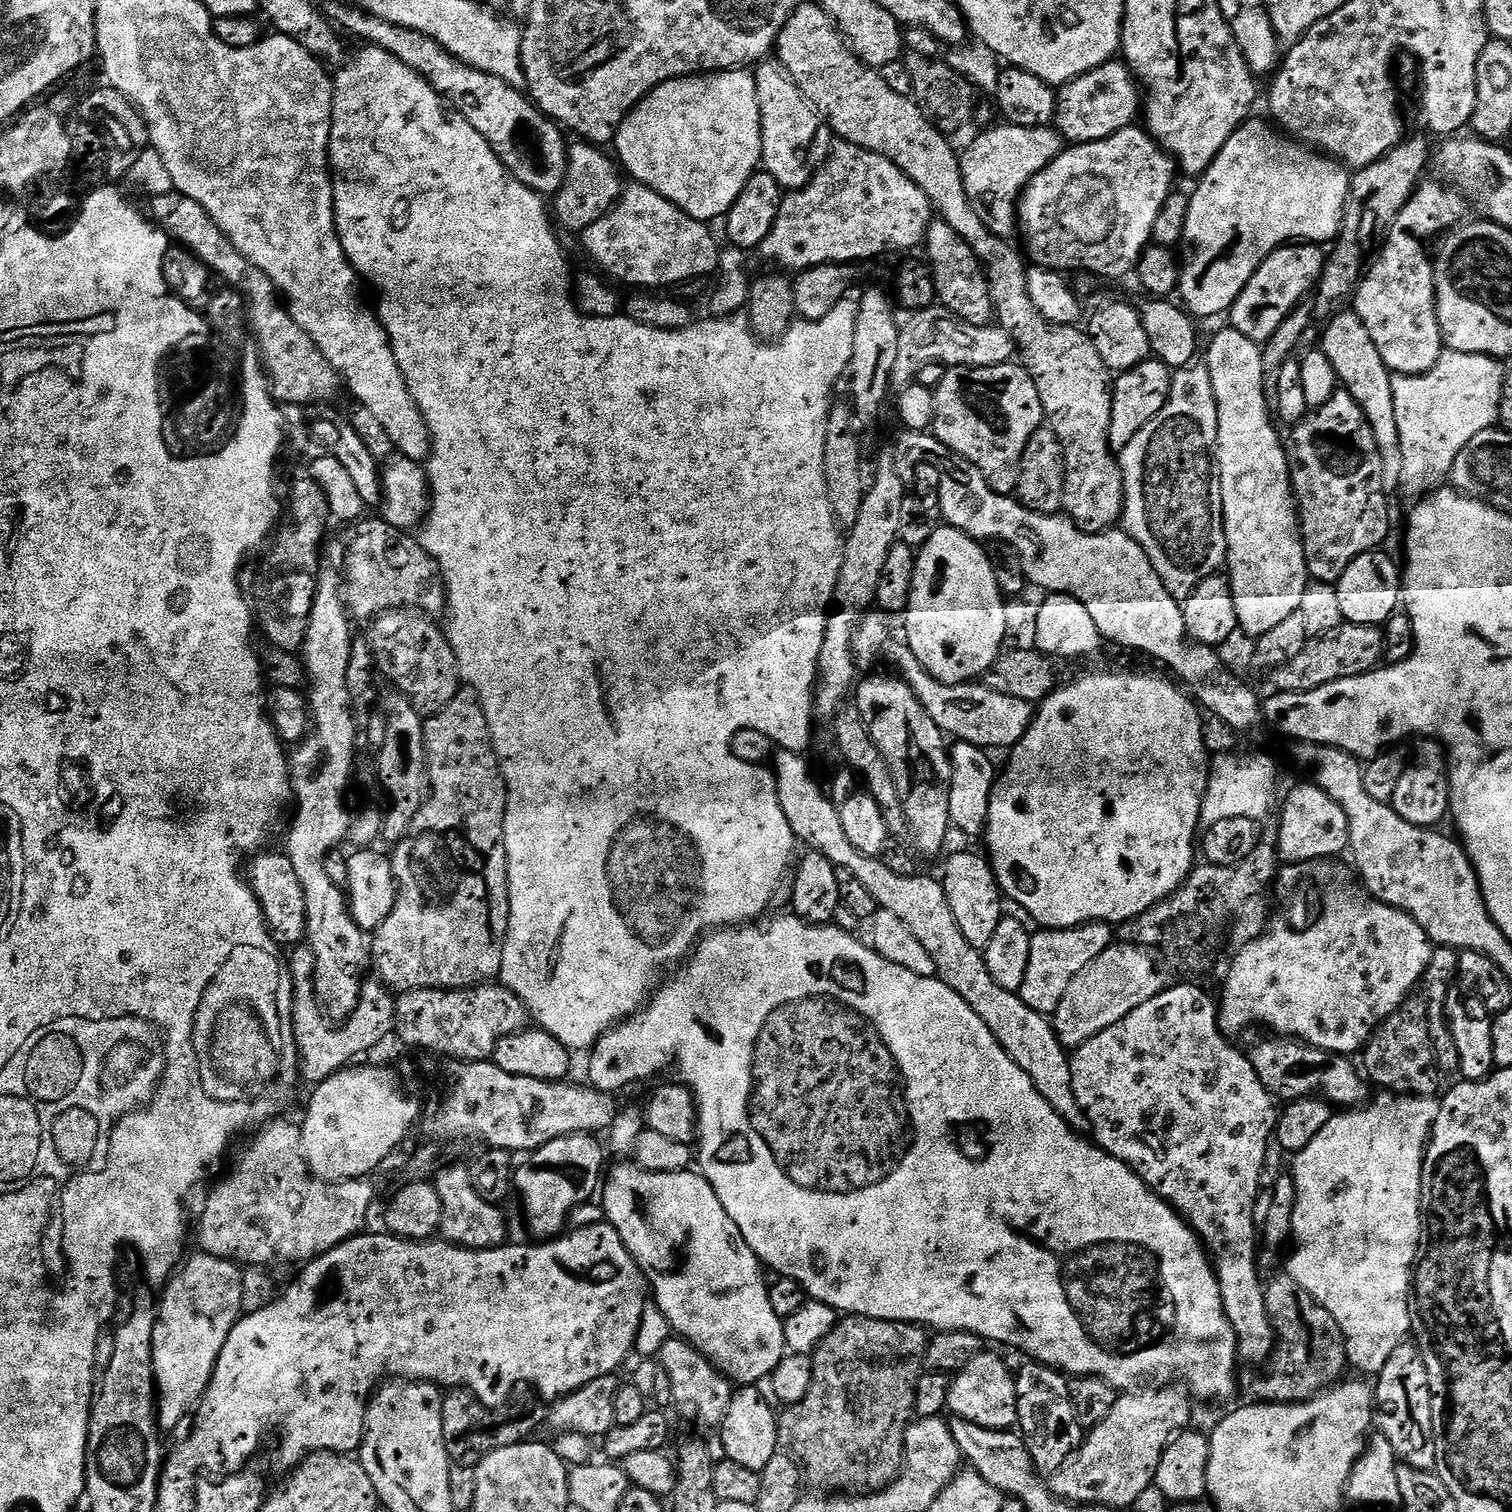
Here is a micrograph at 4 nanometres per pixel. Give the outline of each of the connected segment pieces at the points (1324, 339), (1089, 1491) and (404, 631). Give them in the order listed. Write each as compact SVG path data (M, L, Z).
M1340 310L1327 321L1324 333L1320 336L1319 351L1330 362L1337 381L1343 391L1352 396L1360 407L1363 416L1372 416L1372 424L1376 424L1376 440L1380 440L1380 448L1392 448L1392 440L1400 440L1394 422L1392 398L1392 379L1388 368L1382 362L1382 356L1370 342L1370 336L1356 316L1355 311Z
M1148 1390L1117 1395L1110 1414L1085 1435L1074 1455L1052 1473L1050 1492L1057 1501L1073 1506L1109 1504L1112 1508L1131 1509L1138 1494L1153 1487L1162 1454L1191 1425L1188 1423L1194 1404L1183 1391L1144 1391Z
M400 608L394 612L382 612L371 621L372 629L366 633L366 639L372 648L372 656L379 675L384 675L390 683L396 687L395 691L408 700L410 706L422 718L438 714L446 707L453 698L456 691L462 687L460 678L460 667L454 658L454 650L450 646L445 629L440 628L435 619L429 618L419 612L407 608Z

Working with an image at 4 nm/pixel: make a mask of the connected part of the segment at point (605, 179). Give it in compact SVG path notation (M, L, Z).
M587 142L568 144L568 173L564 179L564 185L554 197L555 223L559 227L561 224L568 232L582 234L590 226L594 226L594 222L598 222L616 207L620 194L626 187L625 181L620 181L622 172L617 161L611 155L603 156L600 152L603 151L597 145Z

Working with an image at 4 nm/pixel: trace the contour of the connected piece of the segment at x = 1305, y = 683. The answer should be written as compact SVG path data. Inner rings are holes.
M1341 622L1334 626L1334 630L1326 630L1326 634L1318 634L1307 640L1302 650L1298 650L1298 655L1290 658L1290 662L1281 668L1271 669L1267 673L1269 689L1272 692L1309 692L1335 680L1362 676L1379 665L1383 657L1383 643L1383 635L1377 627Z

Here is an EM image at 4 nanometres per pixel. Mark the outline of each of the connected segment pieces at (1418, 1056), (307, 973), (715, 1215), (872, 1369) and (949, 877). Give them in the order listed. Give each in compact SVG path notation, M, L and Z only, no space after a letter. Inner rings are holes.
M1413 994L1390 1018L1386 1018L1374 1030L1374 1034L1359 1053L1359 1067L1369 1085L1397 1092L1400 1096L1417 1096L1424 1100L1436 1092L1436 1080L1432 1077L1432 1040L1428 1037L1429 1001L1423 995Z
M296 946L291 949L290 971L292 973L292 1029L296 1039L296 1053L300 1056L300 1079L308 1086L315 1086L326 1082L336 1073L345 1071L359 1056L372 1052L384 1039L393 1035L396 1027L396 996L380 983L379 979L365 979L360 989L360 1001L350 1014L350 1018L343 1021L342 1026L335 1032L333 1025L326 1019L320 1004L316 1001L316 987L314 986L314 970L316 963L312 951L306 946Z
M620 1162L615 1165L616 1169L612 1173L609 1171L606 1181L602 1186L602 1196L604 1192L604 1212L607 1223L612 1225L614 1231L620 1235L626 1250L634 1258L634 1262L639 1266L640 1272L644 1275L645 1281L650 1285L650 1292L656 1295L654 1300L655 1307L659 1308L660 1313L666 1318L669 1329L679 1339L688 1341L693 1348L697 1348L700 1353L718 1369L723 1376L727 1376L729 1381L736 1386L756 1386L761 1382L767 1381L772 1375L772 1371L784 1361L786 1349L784 1346L784 1321L774 1314L774 1306L770 1306L768 1297L769 1281L764 1281L766 1275L759 1258L750 1250L746 1238L738 1230L734 1218L726 1214L726 1206L718 1202L718 1194L714 1194L714 1186L706 1182L706 1178L700 1175L699 1171L689 1170L686 1172L647 1172L635 1162Z
M845 1315L843 1318L837 1319L834 1330L810 1357L812 1381L810 1390L806 1390L806 1398L802 1398L802 1402L785 1407L778 1416L779 1447L799 1465L802 1469L803 1479L807 1483L809 1480L812 1484L832 1488L824 1490L839 1490L844 1494L871 1494L881 1492L896 1481L896 1477L900 1475L900 1466L904 1458L904 1435L908 1425L912 1423L916 1411L916 1387L924 1372L924 1355L928 1349L929 1339L929 1333L919 1324L896 1324L892 1320L871 1320L868 1316Z
M972 852L954 853L944 864L942 883L946 902L950 902L950 910L954 913L954 922L958 922L958 930L962 930L962 938L966 938L970 946L983 950L990 946L990 938L994 938L994 930L998 930L998 922L1005 919L1006 912L1000 883L992 873L992 865L983 855L980 856Z

